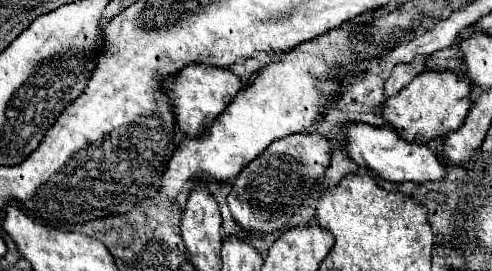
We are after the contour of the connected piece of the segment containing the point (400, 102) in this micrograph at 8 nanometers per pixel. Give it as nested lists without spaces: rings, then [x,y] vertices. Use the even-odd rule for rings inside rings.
[[[430,71],[416,75],[398,95],[382,103],[382,119],[410,143],[428,143],[456,131],[470,109],[470,85],[454,71]]]

